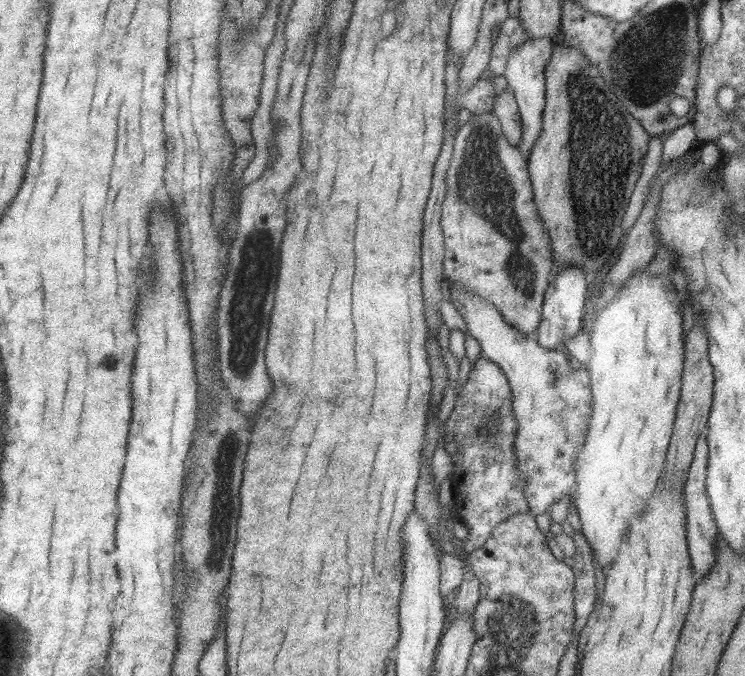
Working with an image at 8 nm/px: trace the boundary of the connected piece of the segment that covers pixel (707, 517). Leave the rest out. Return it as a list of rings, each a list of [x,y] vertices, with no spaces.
[[[700,437],[695,446],[694,460],[690,463],[688,477],[686,477],[686,486],[684,488],[688,550],[693,569],[698,577],[708,574],[712,570],[712,566],[716,564],[716,534],[719,532],[715,524],[714,514],[712,514],[712,508],[710,508],[710,500],[706,494],[708,457],[709,446],[707,437]]]

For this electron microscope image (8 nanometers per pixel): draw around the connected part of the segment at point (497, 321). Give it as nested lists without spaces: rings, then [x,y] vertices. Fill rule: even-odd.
[[[450,282],[451,300],[456,309],[464,318],[470,335],[478,339],[481,346],[481,356],[495,362],[503,370],[512,391],[513,412],[518,420],[516,431],[516,464],[520,476],[526,480],[526,500],[532,514],[546,514],[546,510],[552,504],[558,502],[564,496],[574,497],[576,492],[576,471],[574,460],[576,454],[582,450],[582,444],[586,440],[588,422],[592,416],[592,388],[590,371],[587,364],[575,370],[570,367],[570,361],[566,359],[563,350],[546,350],[538,344],[536,335],[523,334],[520,330],[512,328],[506,320],[496,311],[496,308],[485,302],[484,298],[478,298],[472,292],[462,291],[457,283]]]

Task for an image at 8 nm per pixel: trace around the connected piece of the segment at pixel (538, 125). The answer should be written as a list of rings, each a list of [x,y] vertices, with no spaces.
[[[530,38],[527,42],[520,44],[519,48],[516,48],[508,61],[506,61],[506,71],[504,71],[504,78],[506,78],[508,86],[517,100],[519,106],[519,113],[522,121],[522,142],[518,144],[518,150],[522,153],[522,157],[528,160],[534,145],[542,133],[543,125],[543,112],[545,109],[545,84],[546,64],[550,62],[550,56],[552,56],[552,38]]]

